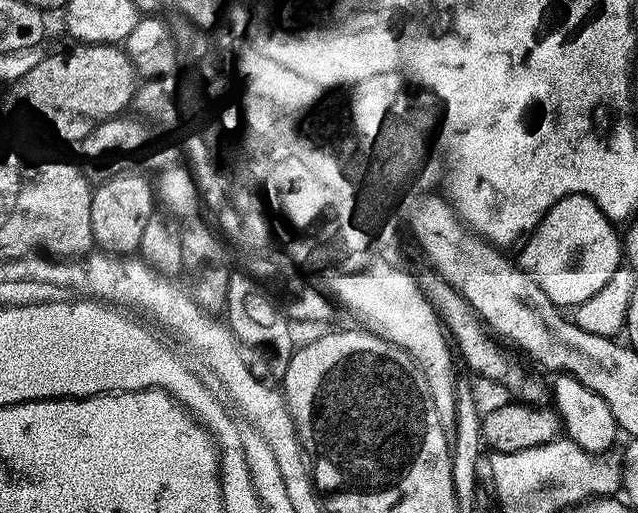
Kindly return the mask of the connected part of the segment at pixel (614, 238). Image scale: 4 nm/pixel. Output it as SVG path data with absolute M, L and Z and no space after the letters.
M572 194L567 195L566 198L560 199L558 202L555 203L551 207L550 210L543 217L543 221L539 223L539 225L535 228L532 234L525 240L523 244L523 251L520 259L518 258L519 266L528 272L528 275L531 277L532 280L535 281L535 284L538 285L540 289L547 295L547 299L550 300L553 304L561 309L574 309L579 305L583 304L586 301L590 301L592 296L596 295L608 281L610 281L610 277L614 275L617 268L622 261L622 245L619 241L618 235L615 235L614 231L615 228L611 223L611 220L608 220L601 210L598 209L596 202L590 198L588 195L580 195L580 194Z

